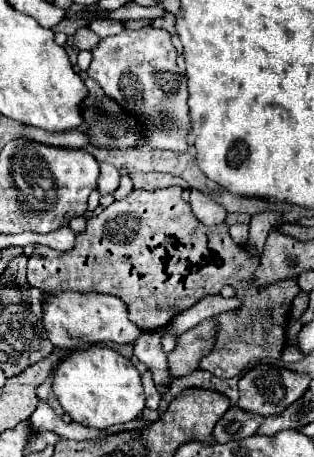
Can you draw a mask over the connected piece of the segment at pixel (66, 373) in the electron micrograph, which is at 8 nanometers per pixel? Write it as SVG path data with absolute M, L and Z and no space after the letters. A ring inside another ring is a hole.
M89 346L87 350L77 350L69 354L53 374L53 392L73 422L99 430L107 430L111 426L131 422L145 410L145 392L141 386L141 374L127 358L105 346Z

